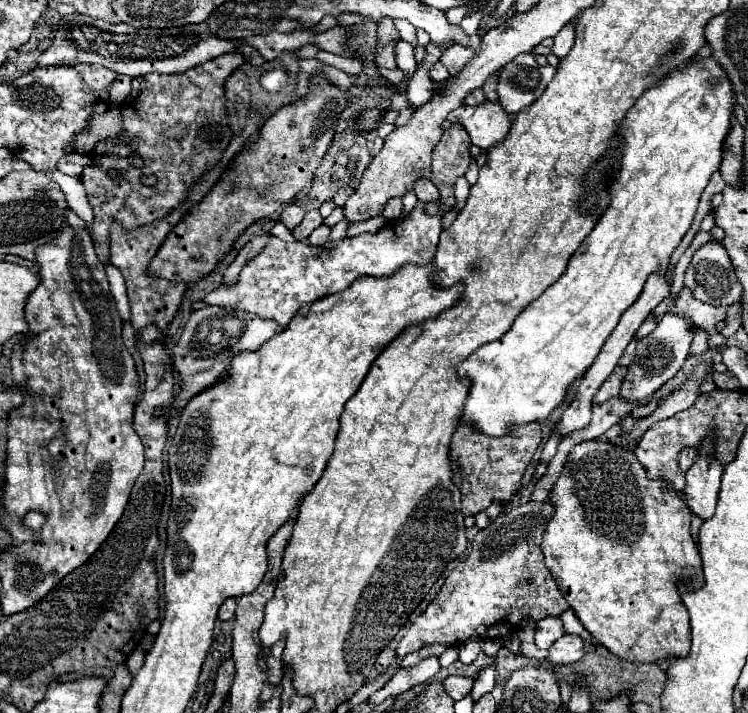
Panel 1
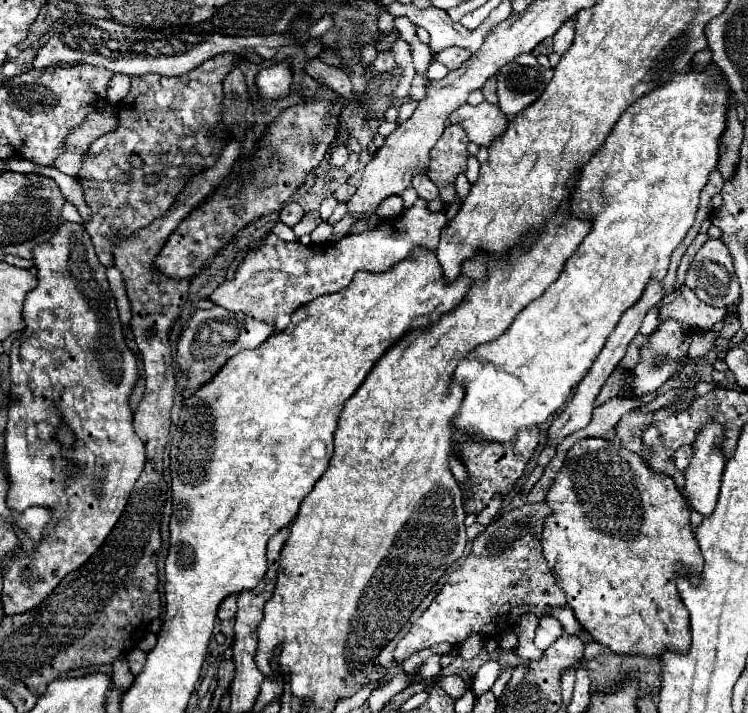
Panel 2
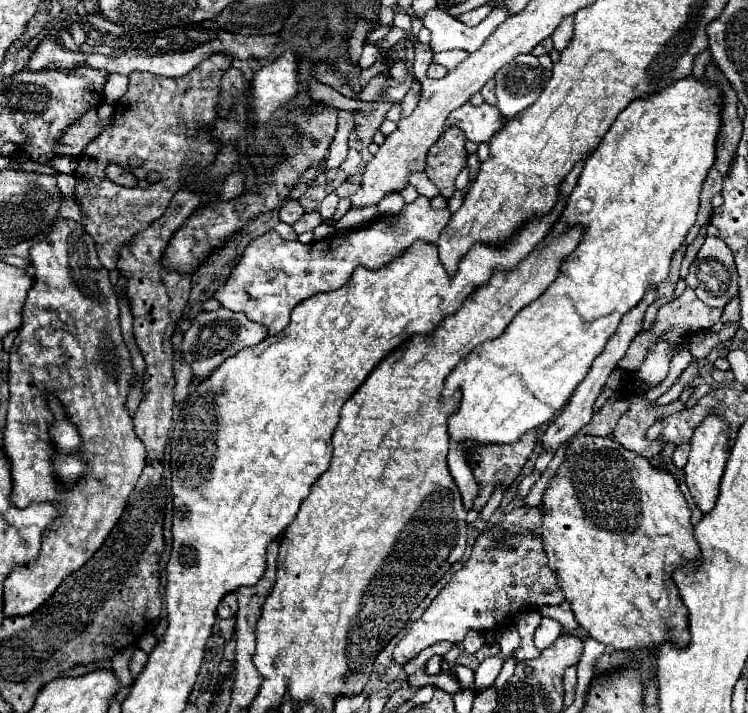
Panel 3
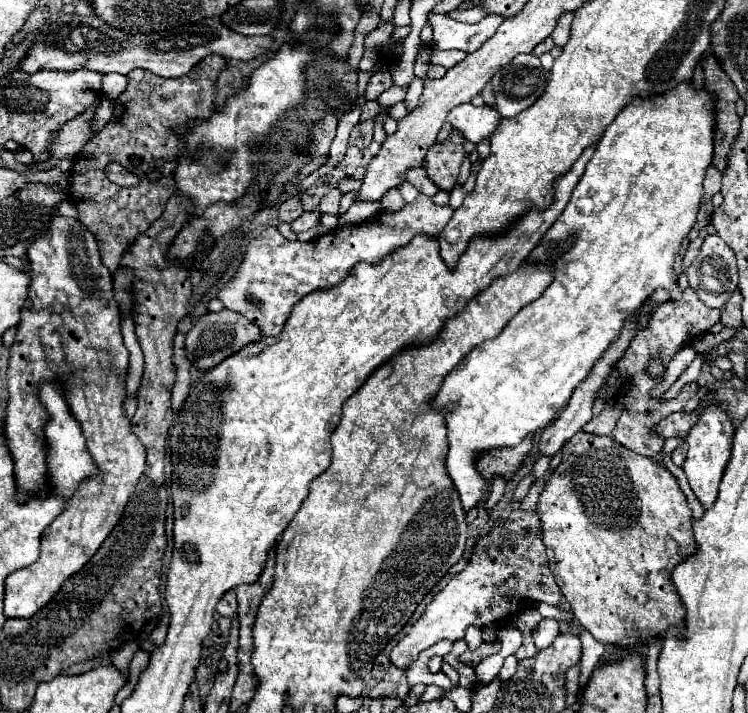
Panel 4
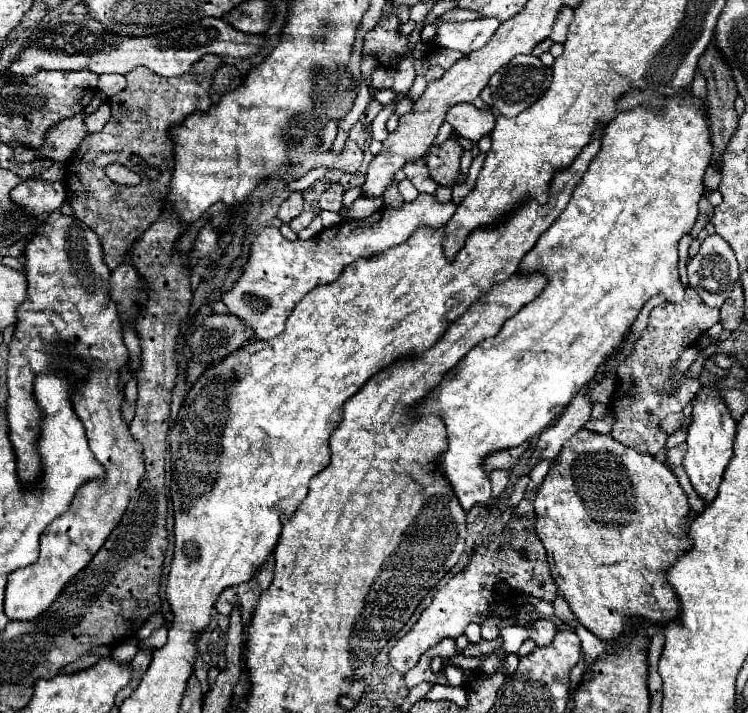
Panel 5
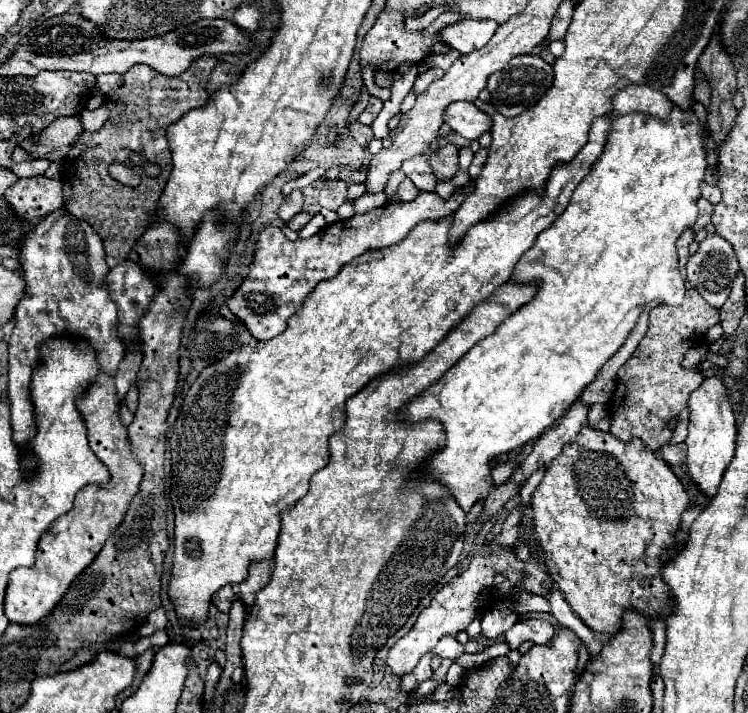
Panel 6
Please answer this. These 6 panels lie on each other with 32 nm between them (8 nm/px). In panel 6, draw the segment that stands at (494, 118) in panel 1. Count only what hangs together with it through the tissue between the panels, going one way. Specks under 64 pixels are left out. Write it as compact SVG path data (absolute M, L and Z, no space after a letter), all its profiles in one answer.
M472 102L450 104L444 112L444 122L450 124L454 132L468 140L478 140L484 132L490 132L492 128L490 114L482 112Z

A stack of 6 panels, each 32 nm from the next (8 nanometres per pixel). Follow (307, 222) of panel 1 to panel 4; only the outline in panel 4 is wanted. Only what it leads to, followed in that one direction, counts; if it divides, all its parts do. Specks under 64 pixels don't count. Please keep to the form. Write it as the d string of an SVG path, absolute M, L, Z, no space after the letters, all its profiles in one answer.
M304 212L298 220L292 222L292 230L296 234L300 234L300 232L306 232L306 230L314 228L318 222L320 222L320 212Z

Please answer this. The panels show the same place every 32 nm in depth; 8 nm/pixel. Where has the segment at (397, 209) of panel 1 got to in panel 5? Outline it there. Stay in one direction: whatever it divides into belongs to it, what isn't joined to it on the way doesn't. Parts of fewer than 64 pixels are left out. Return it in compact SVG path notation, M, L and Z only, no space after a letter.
M394 184L392 188L388 188L386 192L384 192L384 206L386 208L400 208L402 204L404 204L404 200L402 200L402 196L400 196L400 192L398 192L398 188L396 188L398 184Z

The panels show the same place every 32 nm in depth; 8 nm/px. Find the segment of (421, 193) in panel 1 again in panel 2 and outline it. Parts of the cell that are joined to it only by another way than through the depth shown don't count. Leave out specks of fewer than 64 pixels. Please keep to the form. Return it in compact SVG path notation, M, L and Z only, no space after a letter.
M414 176L412 186L414 186L418 198L422 198L422 200L438 198L438 188L434 186L434 182L428 176Z

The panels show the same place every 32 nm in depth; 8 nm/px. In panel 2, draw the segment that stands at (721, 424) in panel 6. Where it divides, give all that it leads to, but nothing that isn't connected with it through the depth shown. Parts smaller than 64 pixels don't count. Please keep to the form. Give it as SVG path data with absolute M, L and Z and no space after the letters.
M716 422L706 424L706 428L698 434L696 444L692 446L694 448L694 458L690 460L690 466L684 472L686 474L686 486L684 486L686 500L688 500L690 508L696 510L698 514L702 514L704 518L714 512L718 492L720 492L720 478L722 478L722 472L724 472L724 466L726 466L726 460L720 452L722 438L724 438L724 428L720 424L716 424Z

